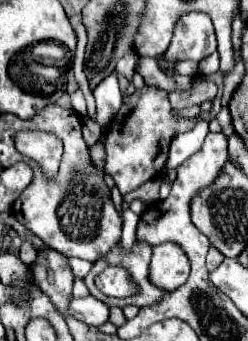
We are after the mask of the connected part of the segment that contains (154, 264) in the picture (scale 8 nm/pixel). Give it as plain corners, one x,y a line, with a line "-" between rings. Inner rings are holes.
162,244
152,248
150,282
162,290
176,290
188,280
190,262
184,250
176,244

